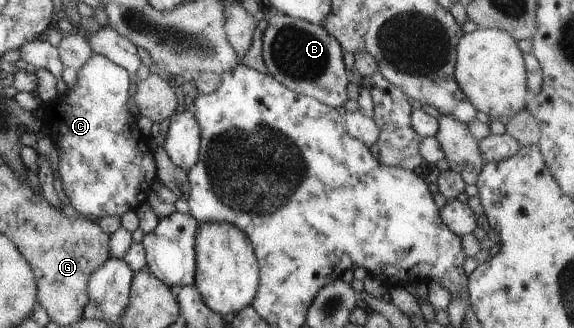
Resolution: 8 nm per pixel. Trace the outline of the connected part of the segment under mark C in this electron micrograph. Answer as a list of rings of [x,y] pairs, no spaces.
[[[94,54],[87,62],[84,67],[81,67],[77,71],[77,82],[76,85],[66,93],[65,95],[58,95],[55,99],[46,105],[45,117],[42,119],[44,127],[49,130],[50,138],[54,141],[54,145],[57,147],[59,152],[59,174],[60,181],[63,181],[62,187],[64,189],[64,194],[66,202],[72,204],[72,207],[78,211],[82,216],[90,217],[99,221],[102,217],[108,215],[120,215],[127,211],[135,211],[135,209],[142,205],[145,201],[148,201],[148,196],[150,195],[152,189],[152,184],[157,178],[156,162],[154,160],[153,151],[149,147],[148,140],[146,136],[140,132],[138,128],[137,119],[138,116],[130,112],[130,105],[128,104],[128,99],[130,99],[130,89],[133,88],[134,81],[130,78],[129,71],[126,71],[123,67],[116,65],[111,59],[104,57],[100,54]]]

